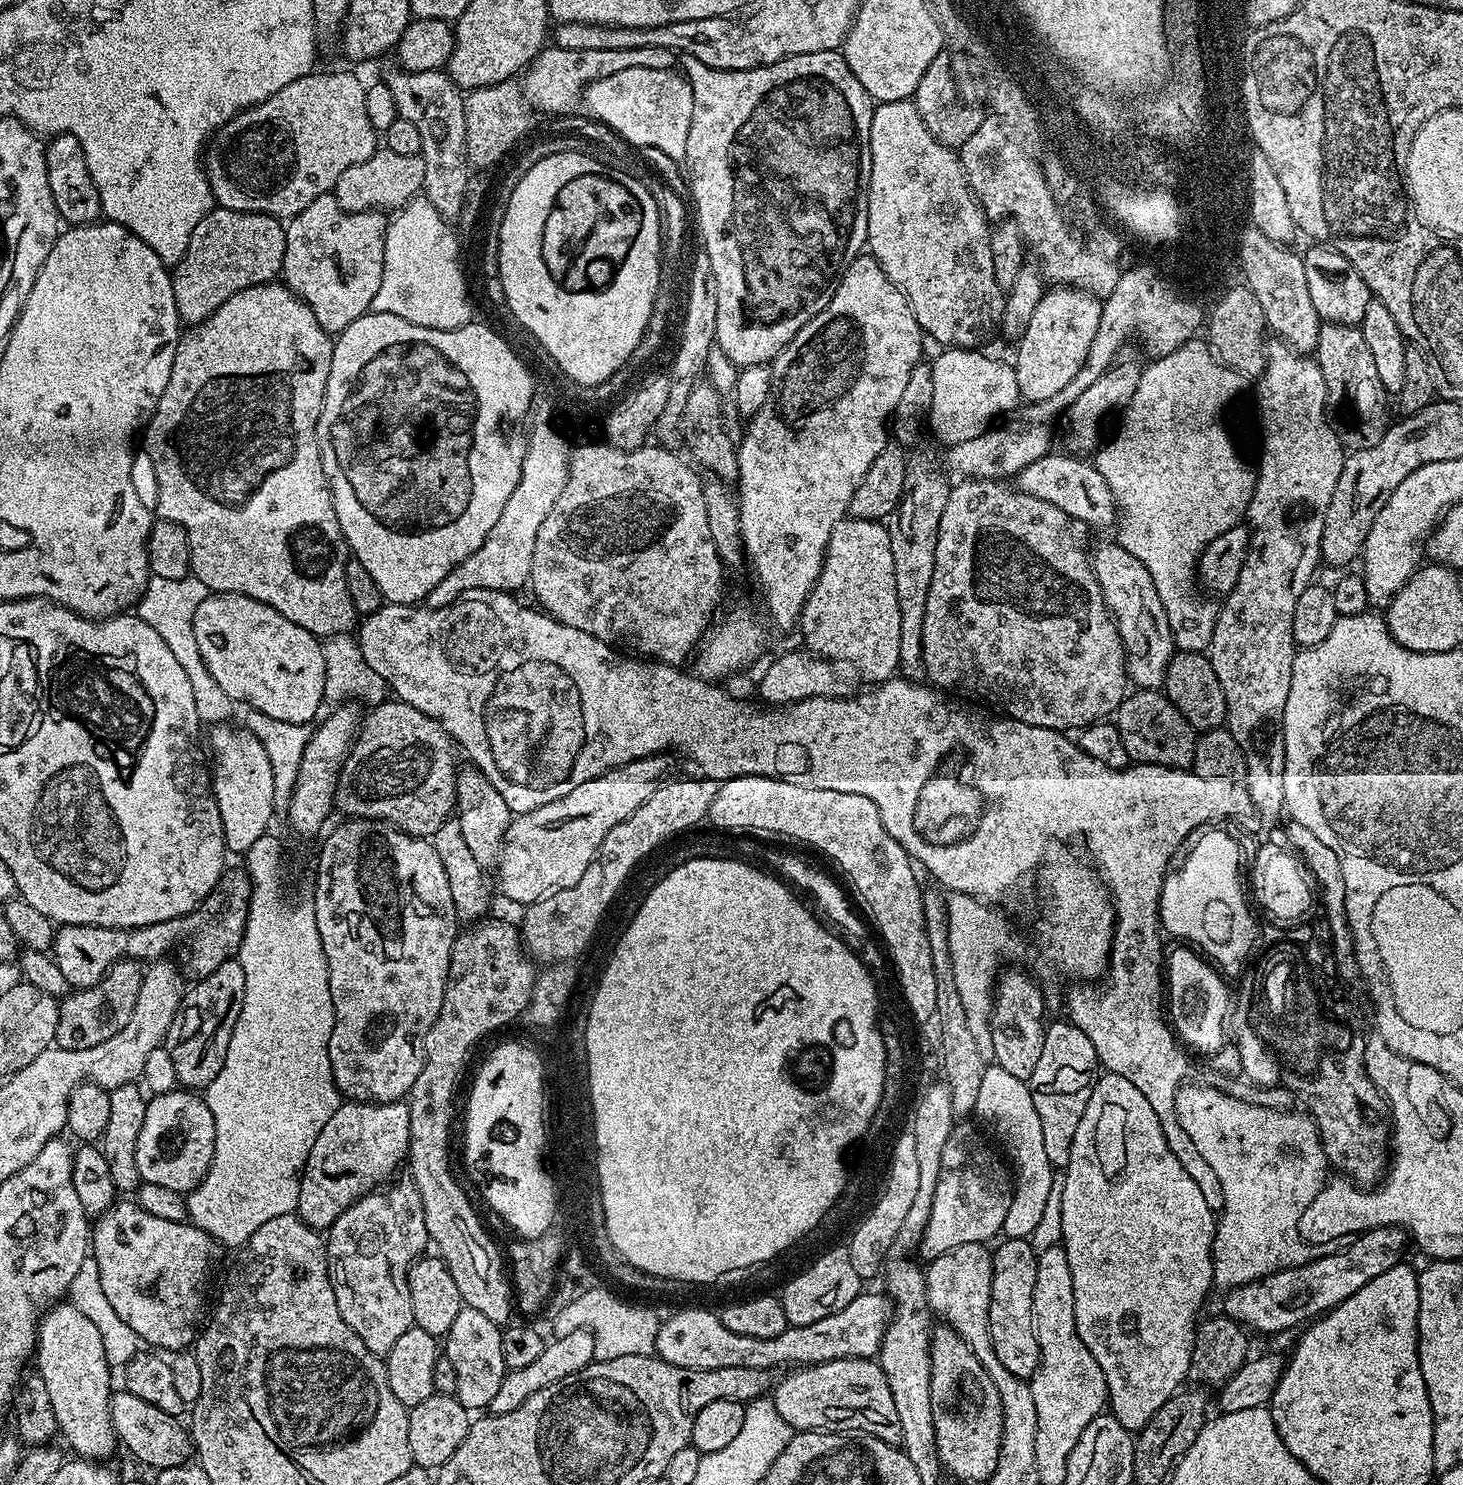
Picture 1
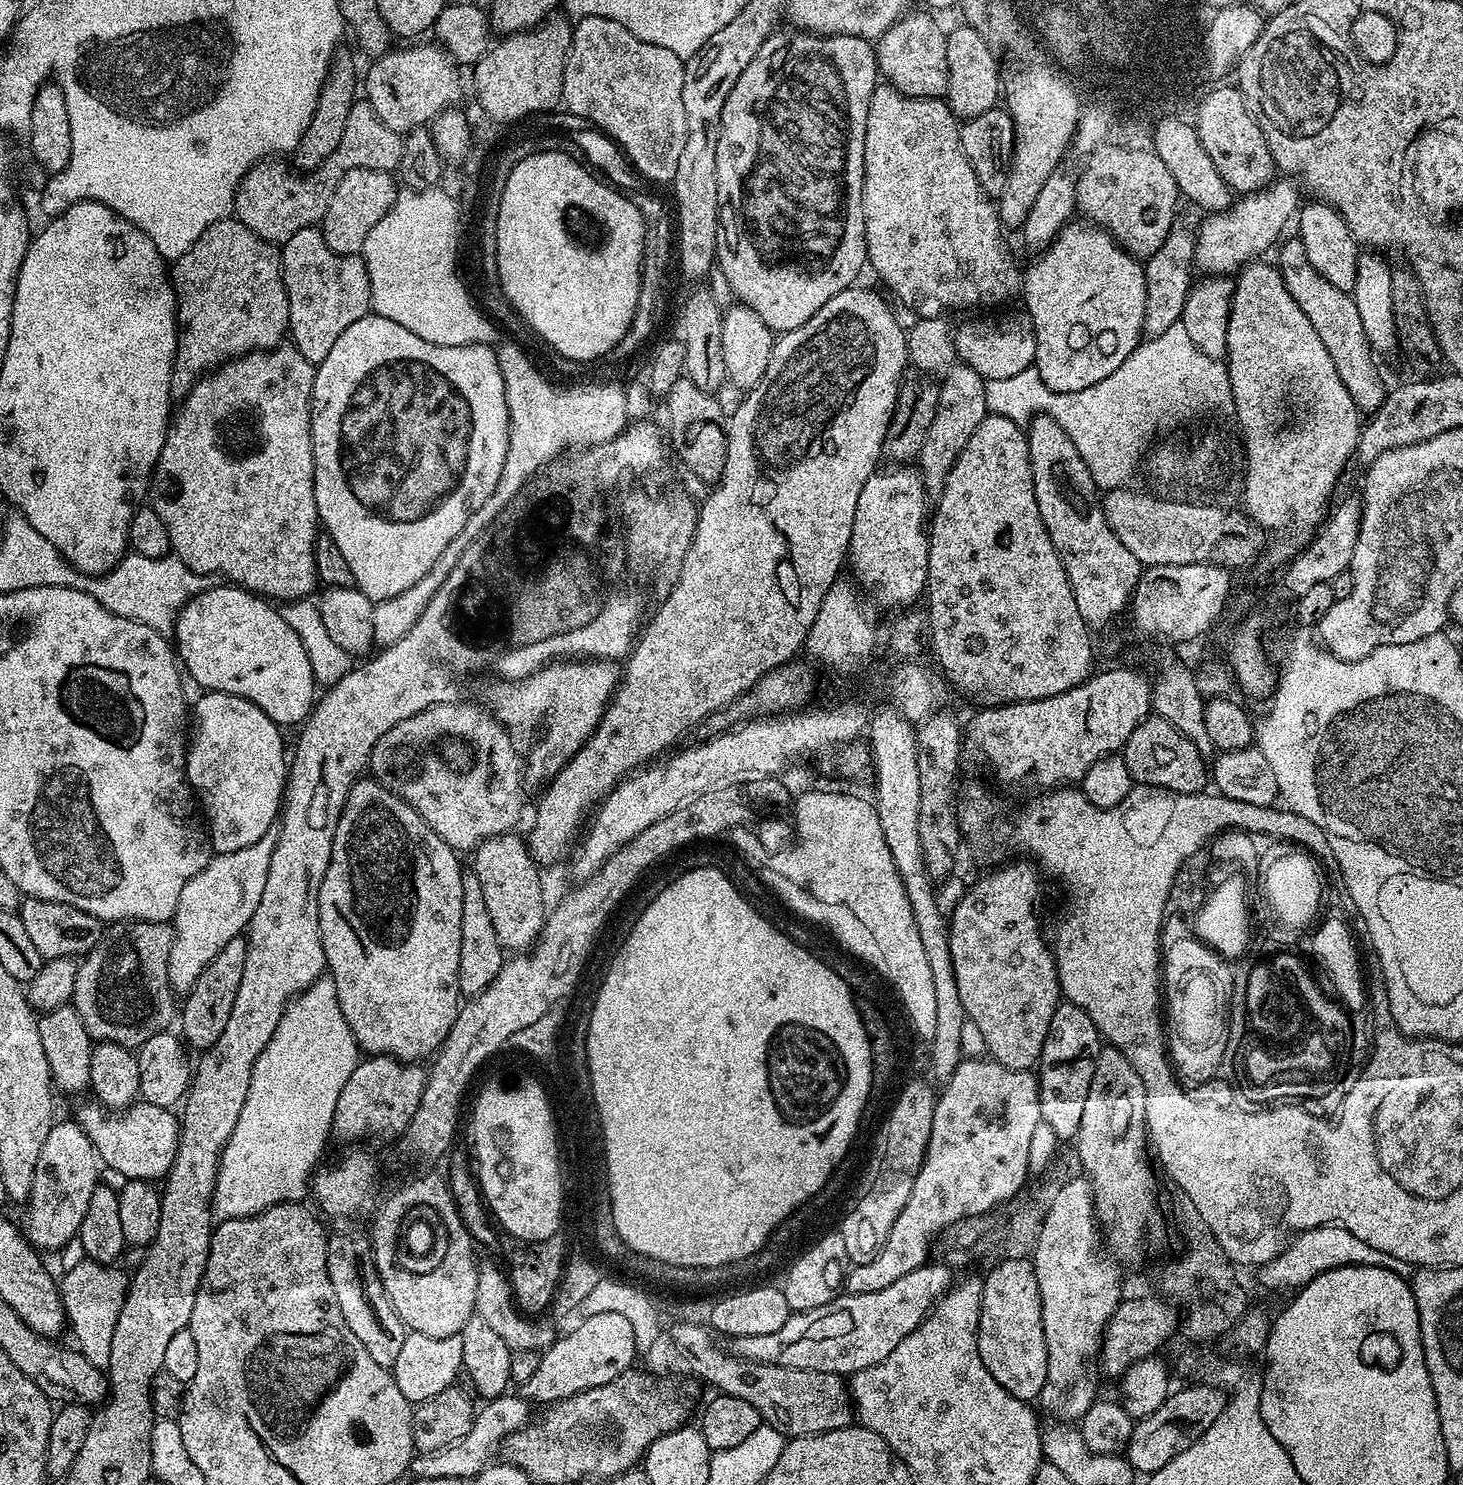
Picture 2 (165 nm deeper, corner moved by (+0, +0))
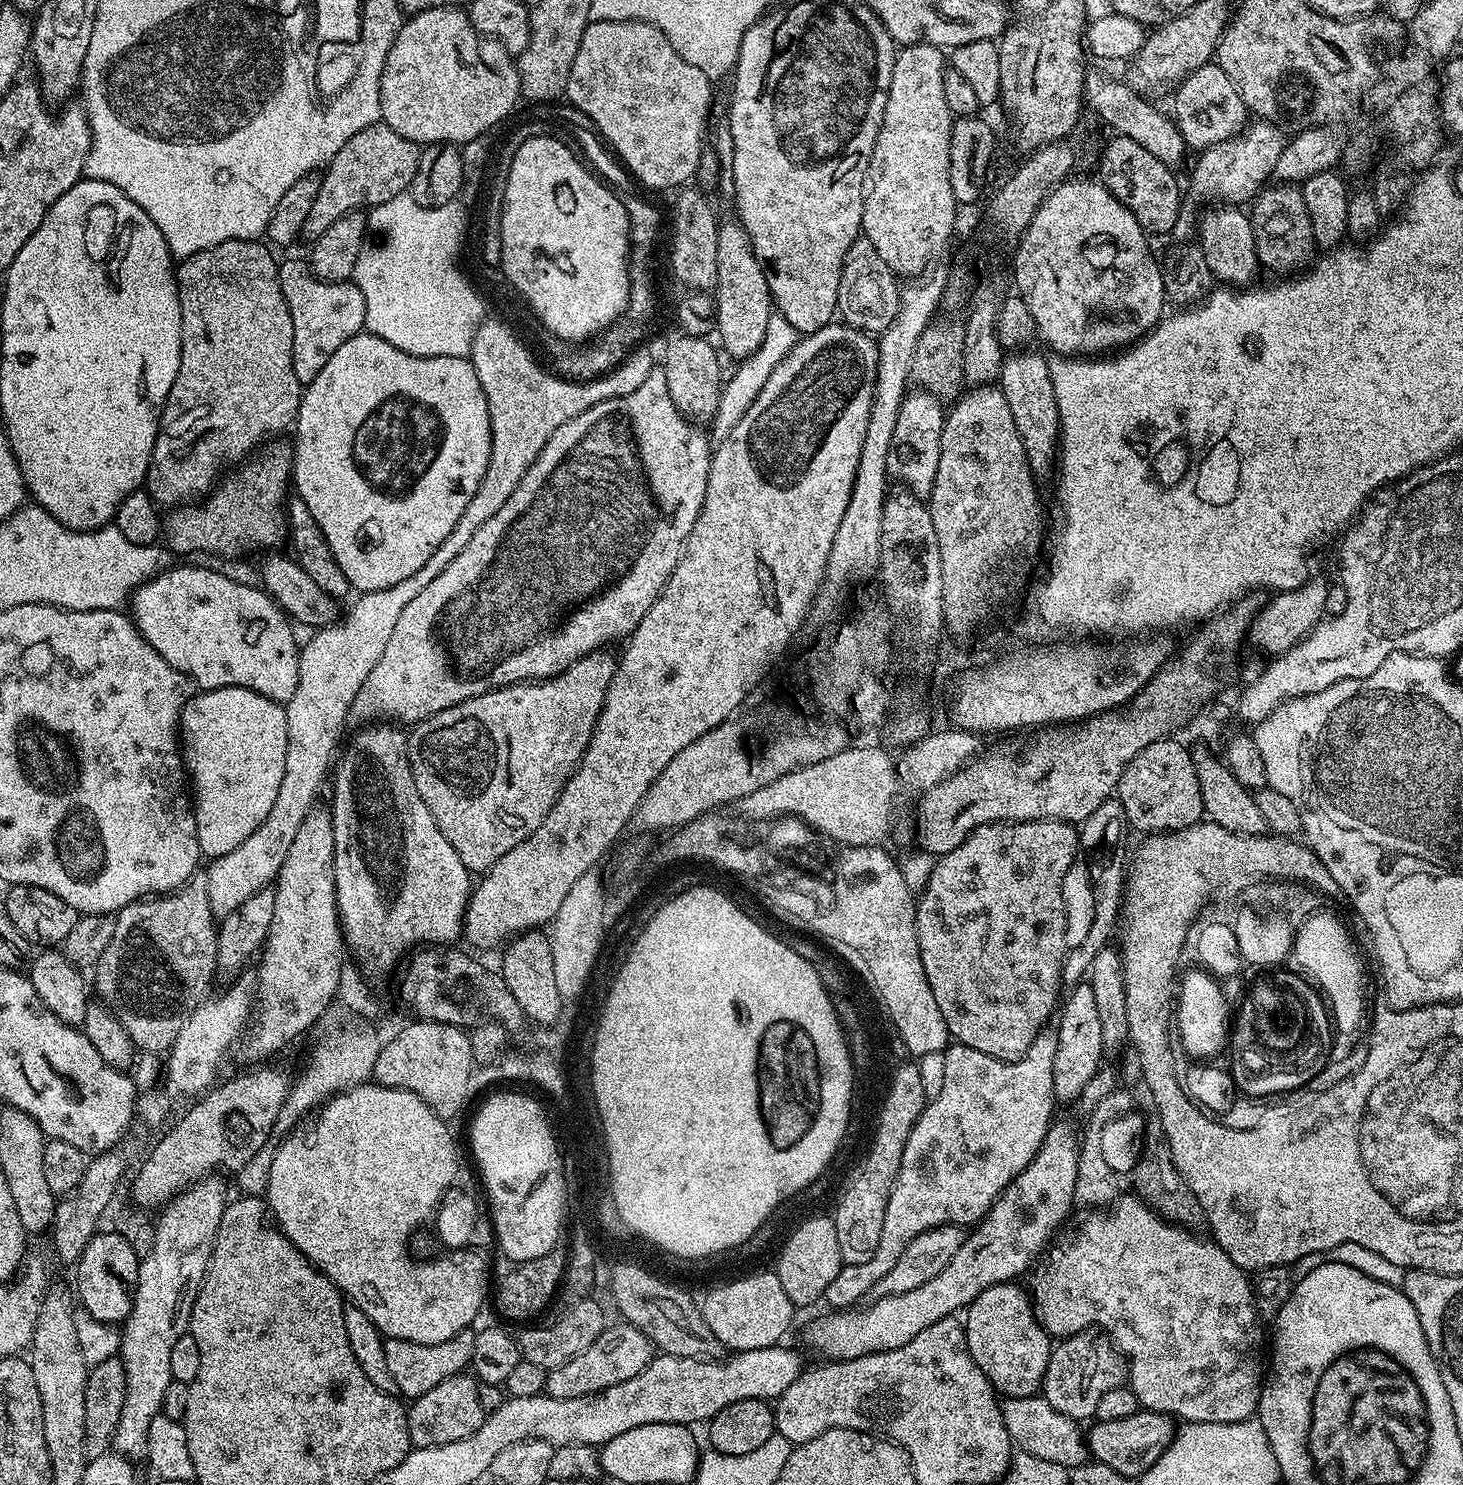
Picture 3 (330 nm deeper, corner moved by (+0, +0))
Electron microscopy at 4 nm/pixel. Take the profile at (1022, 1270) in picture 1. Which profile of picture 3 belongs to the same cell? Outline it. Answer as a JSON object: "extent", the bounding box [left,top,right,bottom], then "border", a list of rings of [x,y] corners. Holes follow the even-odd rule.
{"extent":[962,1282,1054,1398],"border":[[[1009,1282],[995,1284],[982,1290],[982,1294],[978,1294],[978,1298],[974,1298],[974,1302],[968,1305],[966,1309],[968,1317],[963,1317],[962,1320],[970,1358],[974,1358],[978,1370],[986,1374],[993,1388],[1004,1398],[1026,1398],[1041,1391],[1046,1366],[1050,1362],[1050,1354],[1054,1347],[1053,1337],[1041,1326],[1040,1317],[1036,1315],[1029,1289],[1019,1288],[1018,1285],[1019,1283]]]}

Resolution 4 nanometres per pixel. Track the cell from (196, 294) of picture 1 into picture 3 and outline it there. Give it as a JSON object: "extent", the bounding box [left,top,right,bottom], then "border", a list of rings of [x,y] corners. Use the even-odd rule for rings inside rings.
{"extent":[146,239,302,506],"border":[[[259,239],[222,242],[218,246],[211,248],[211,250],[202,250],[198,254],[189,256],[188,259],[181,260],[175,265],[176,285],[180,291],[180,313],[182,314],[182,346],[180,347],[178,374],[174,378],[174,386],[170,386],[170,394],[166,398],[164,409],[160,415],[160,429],[154,442],[152,466],[148,470],[148,479],[146,481],[146,491],[156,501],[157,505],[188,506],[193,502],[199,501],[201,497],[212,491],[214,481],[225,469],[247,461],[261,447],[260,440],[265,439],[264,441],[267,441],[269,438],[279,437],[276,435],[279,432],[286,431],[287,428],[289,431],[293,427],[296,413],[300,410],[302,386],[298,382],[298,374],[294,374],[294,358],[292,357],[292,351],[294,350],[294,322],[290,318],[290,310],[286,306],[286,298],[282,294],[280,264],[278,260],[272,257],[271,250],[273,251],[273,249],[267,243],[264,243],[265,245],[260,243],[264,242]]]}

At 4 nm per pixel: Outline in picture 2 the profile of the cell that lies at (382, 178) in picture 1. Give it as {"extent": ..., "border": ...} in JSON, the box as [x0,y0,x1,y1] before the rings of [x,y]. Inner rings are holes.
{"extent":[322,168,398,256],"border":[[[348,168],[339,173],[338,179],[340,181],[328,196],[328,205],[325,203],[322,208],[322,231],[330,250],[340,256],[355,256],[363,253],[366,234],[370,234],[370,230],[374,230],[374,226],[391,210],[398,195],[398,184],[393,173],[365,168]]]}

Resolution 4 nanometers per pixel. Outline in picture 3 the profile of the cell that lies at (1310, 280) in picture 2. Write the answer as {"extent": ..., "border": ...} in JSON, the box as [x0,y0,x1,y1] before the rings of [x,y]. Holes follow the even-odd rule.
{"extent":[1250,182,1318,274],"border":[[[1276,182],[1265,187],[1251,201],[1250,219],[1256,253],[1265,269],[1280,272],[1276,274],[1296,274],[1313,263],[1318,252],[1314,242],[1314,226],[1310,226],[1310,210],[1306,210],[1304,193],[1299,187],[1287,182]]]}

